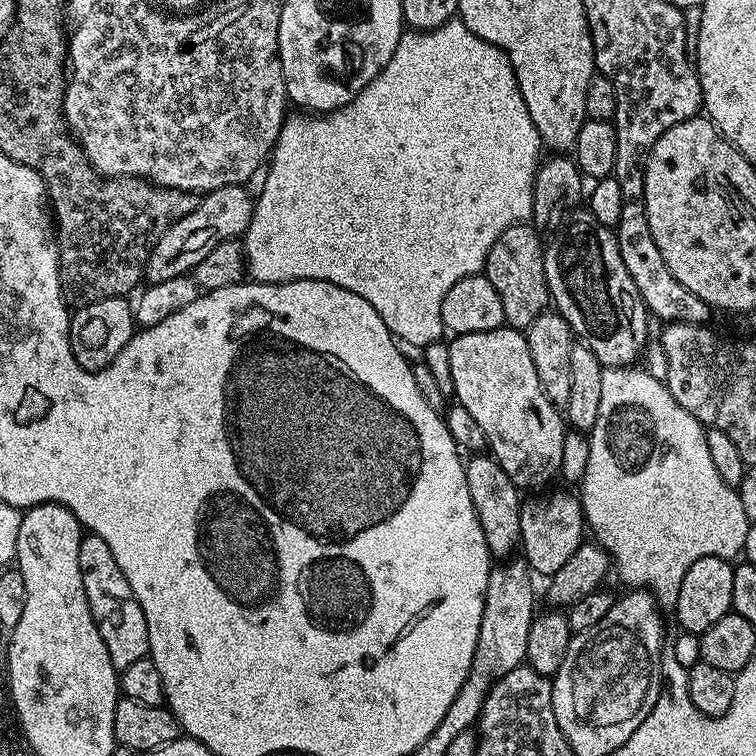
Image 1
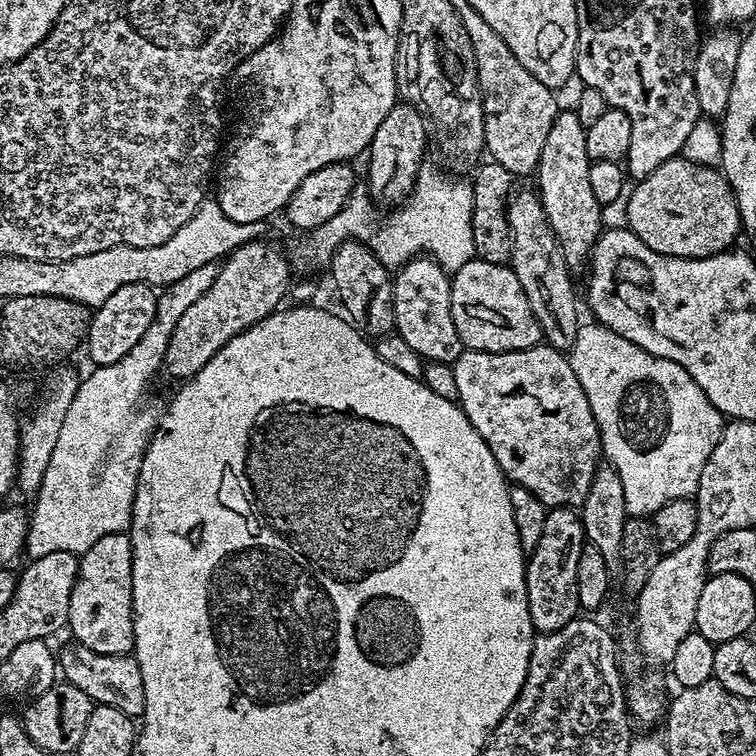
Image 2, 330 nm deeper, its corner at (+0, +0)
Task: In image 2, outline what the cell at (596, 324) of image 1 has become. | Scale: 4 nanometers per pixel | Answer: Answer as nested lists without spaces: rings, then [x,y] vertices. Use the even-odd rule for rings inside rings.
[[[575,110],[557,111],[554,126],[546,138],[546,146],[542,146],[542,158],[538,169],[538,195],[542,202],[542,210],[554,230],[564,260],[572,270],[576,270],[580,263],[583,265],[591,257],[592,247],[596,245],[596,239],[602,231],[602,206],[598,198],[594,198],[590,187],[590,161],[586,154],[584,130],[582,122],[578,122]]]

